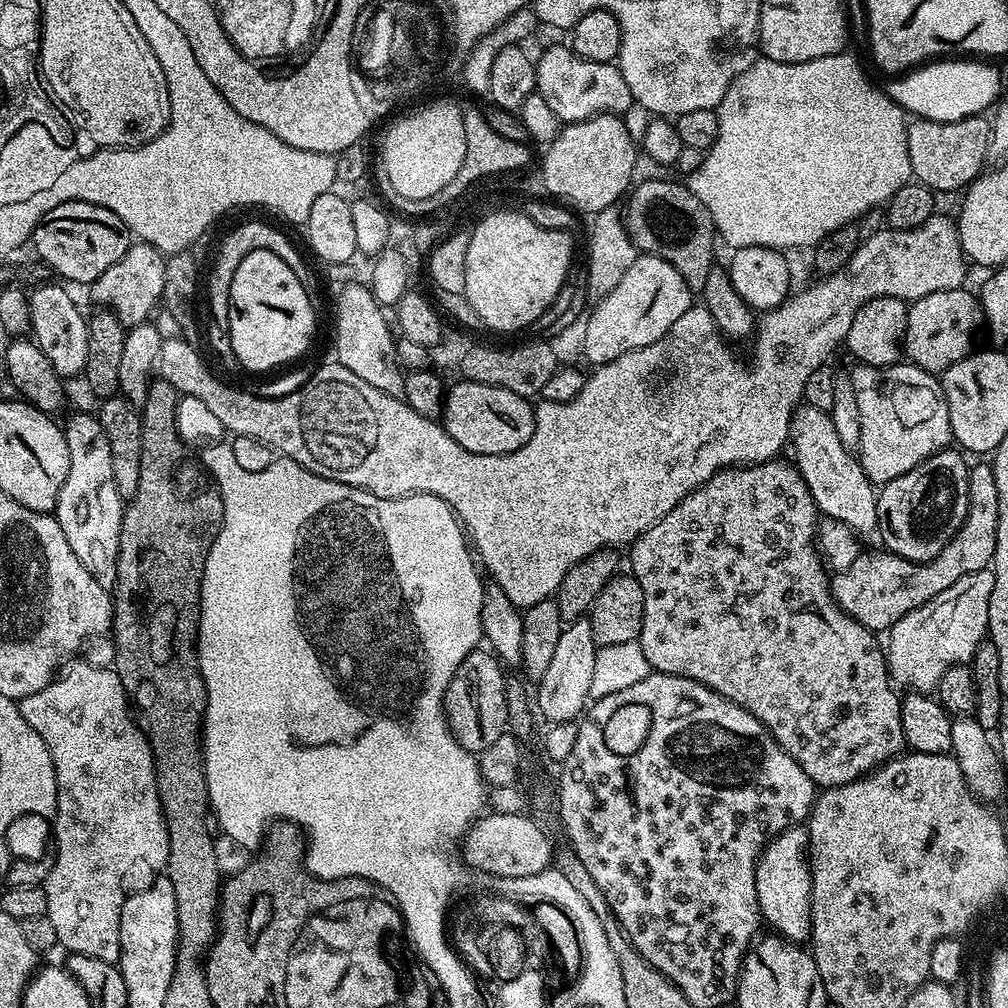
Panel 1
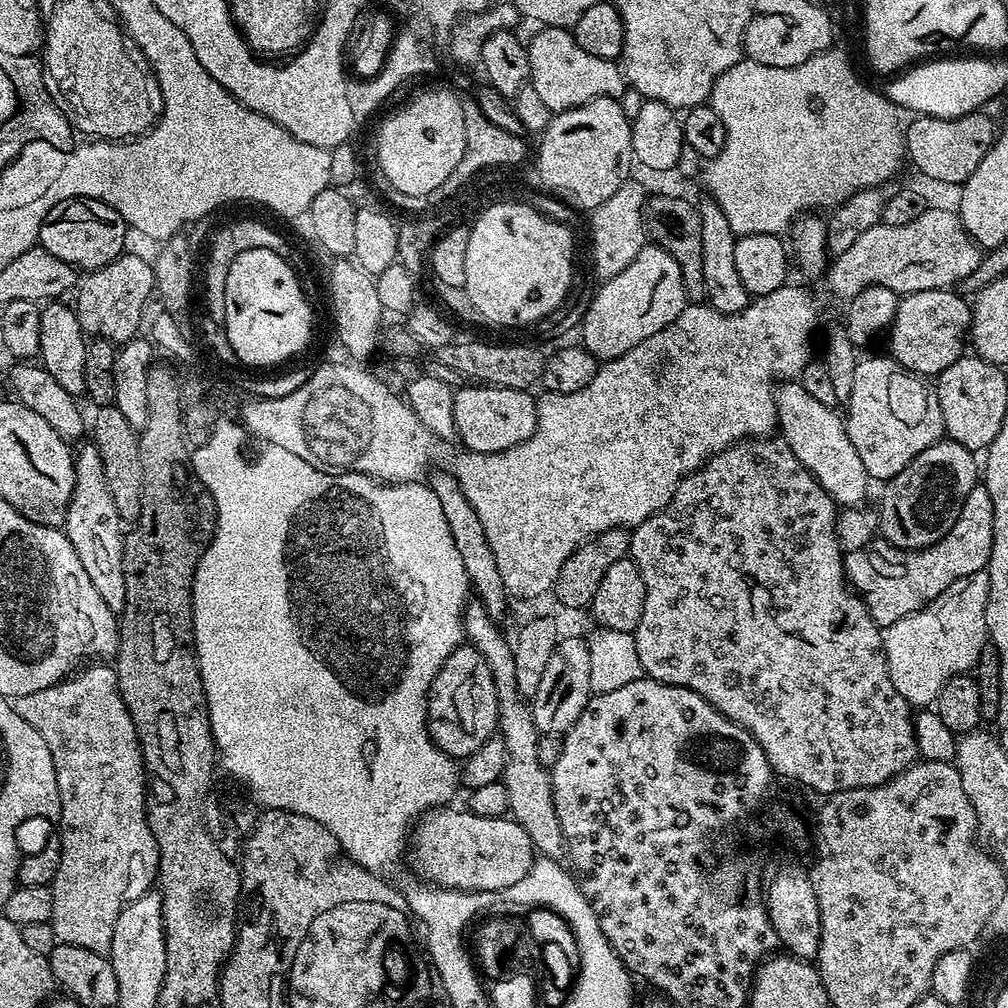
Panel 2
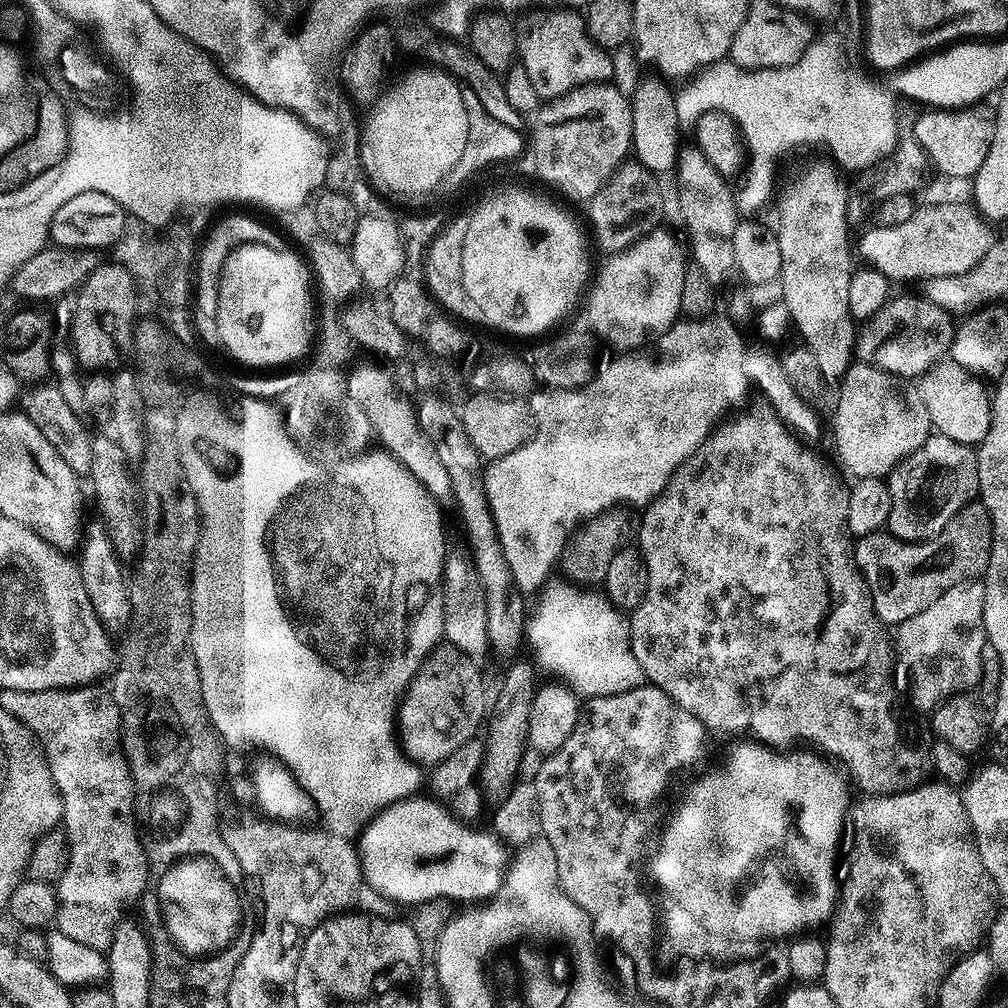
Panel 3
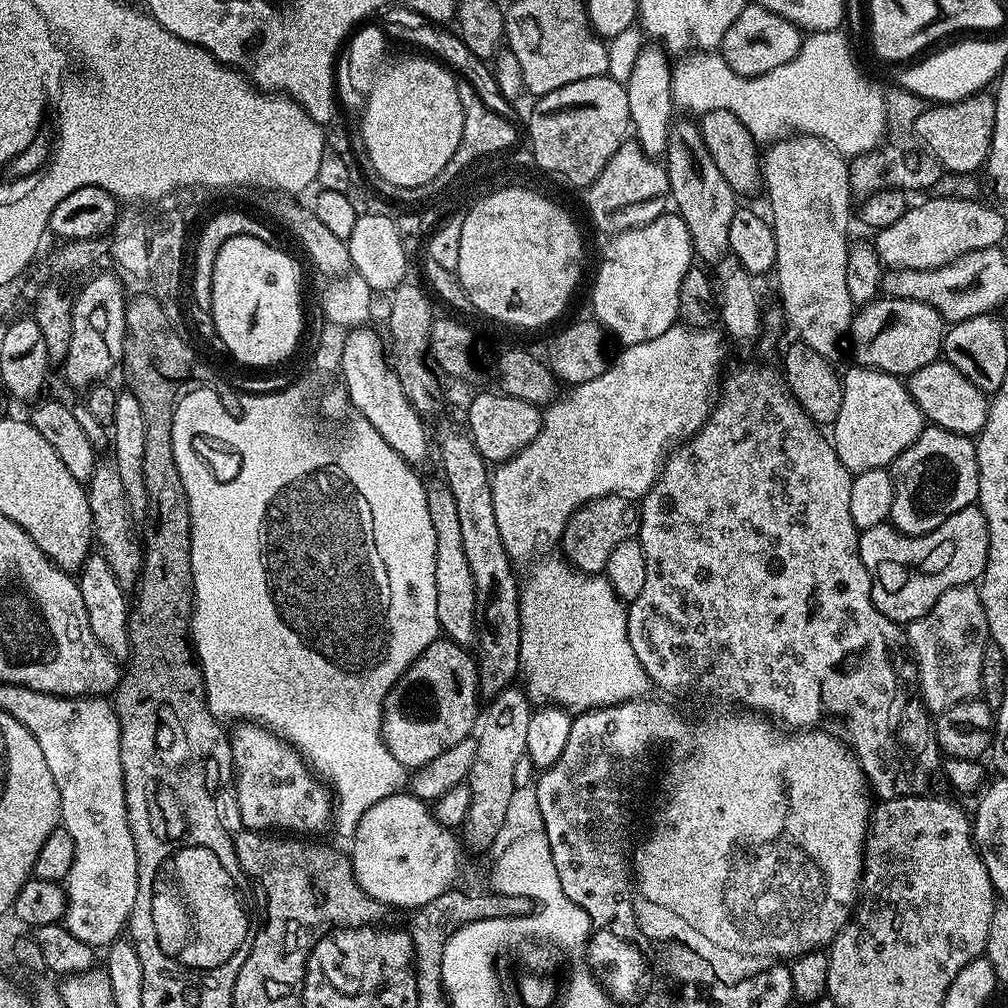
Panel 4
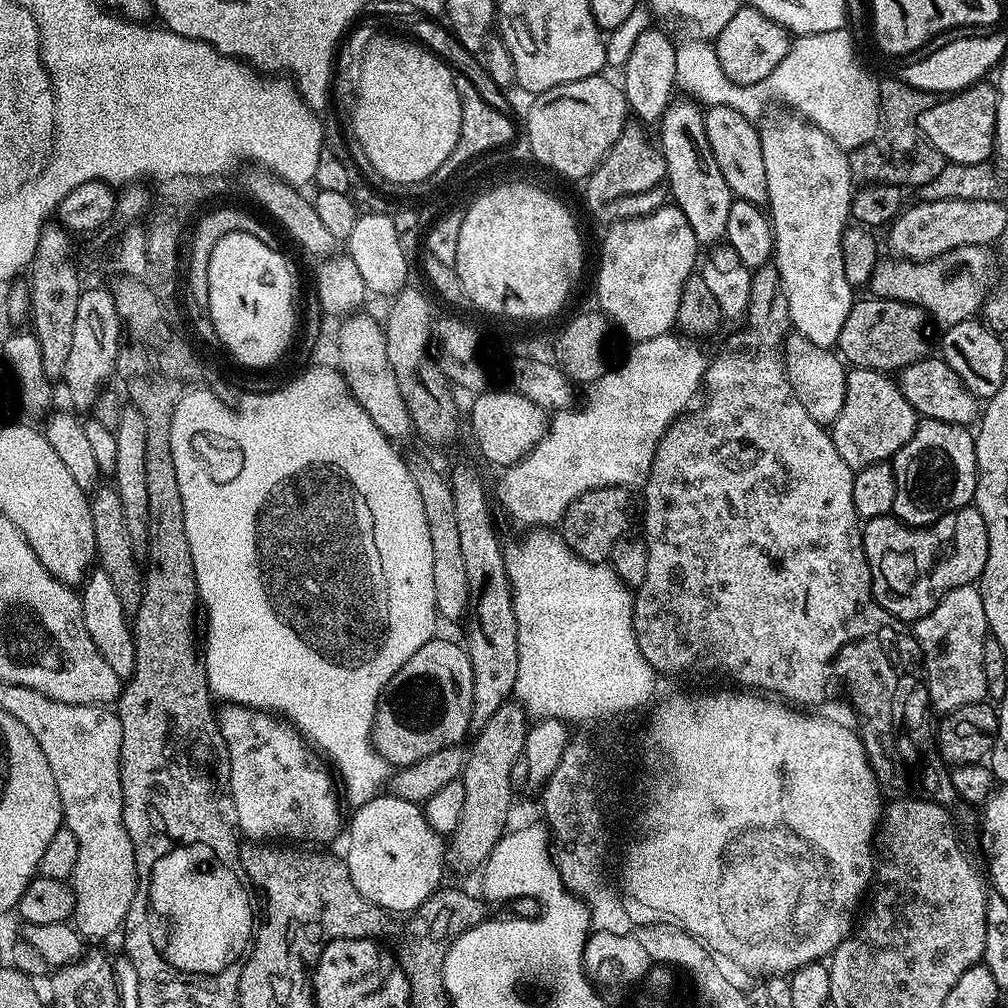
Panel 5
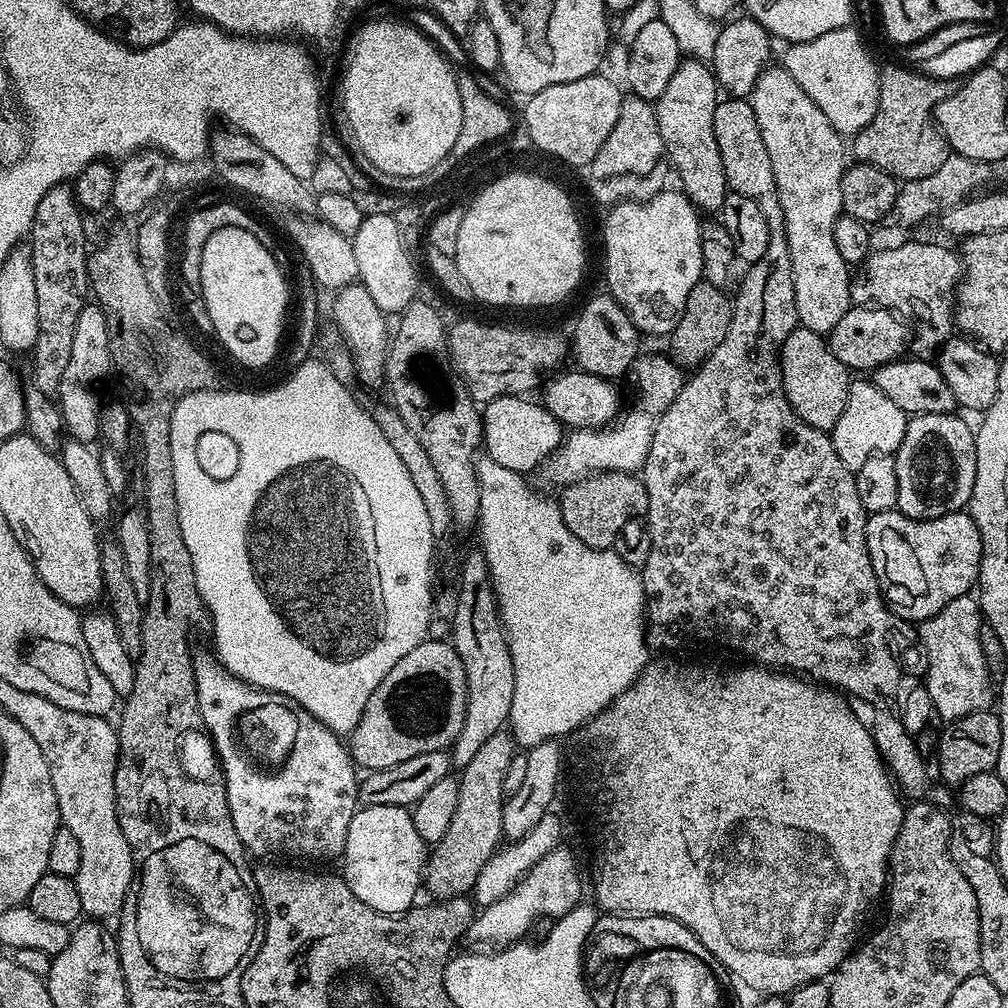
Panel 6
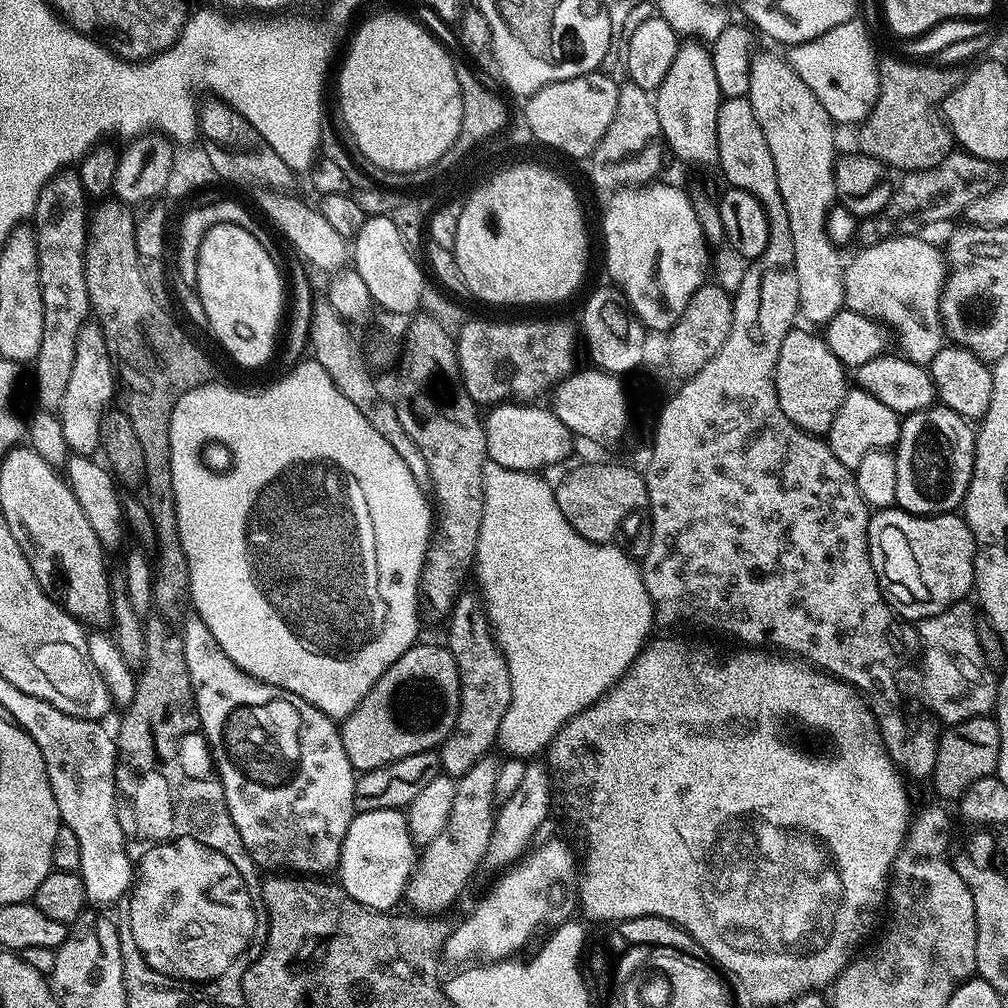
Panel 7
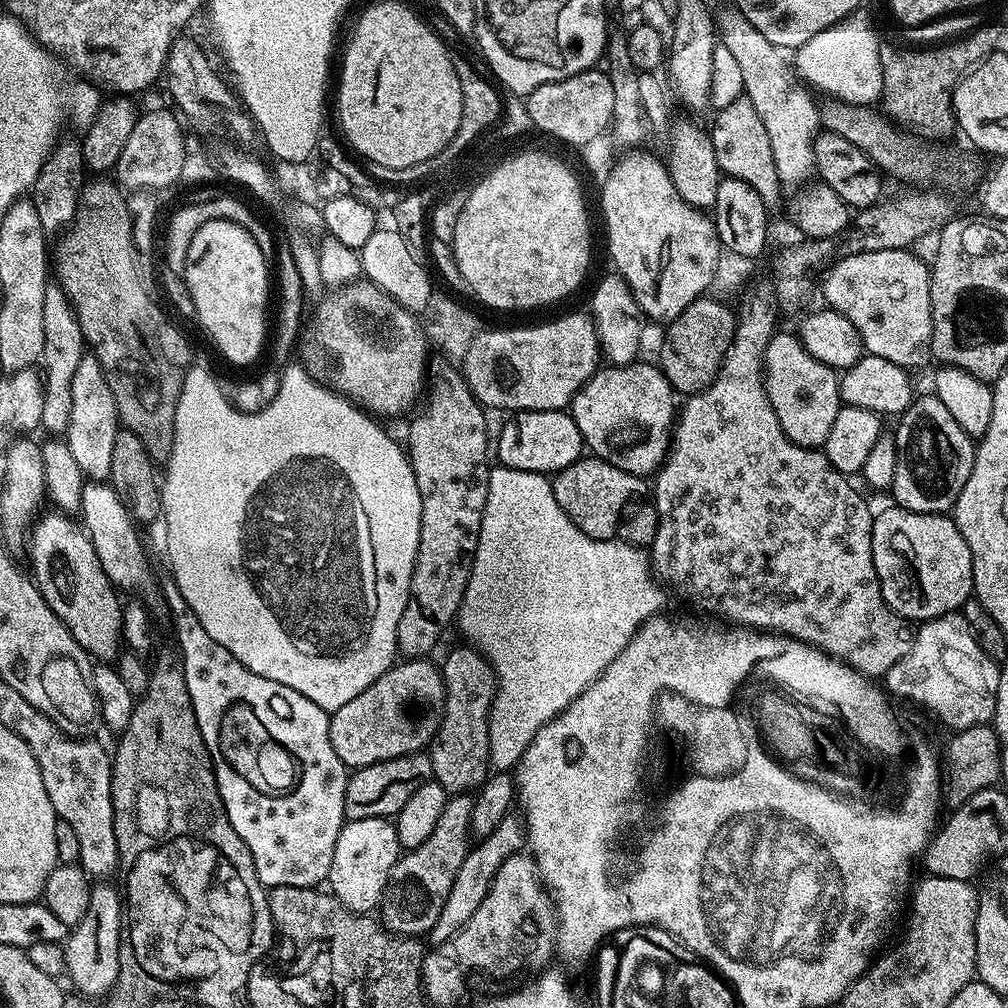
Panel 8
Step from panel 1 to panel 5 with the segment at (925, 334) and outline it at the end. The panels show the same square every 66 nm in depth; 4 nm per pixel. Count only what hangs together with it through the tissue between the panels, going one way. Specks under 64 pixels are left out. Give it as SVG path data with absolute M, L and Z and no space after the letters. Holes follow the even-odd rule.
M857 299L853 303L850 314L846 314L846 322L842 322L838 352L852 368L869 368L875 372L896 374L900 369L910 366L915 360L923 360L929 355L928 340L924 337L926 313L921 308L915 308L912 304L904 304L901 300L867 299Z

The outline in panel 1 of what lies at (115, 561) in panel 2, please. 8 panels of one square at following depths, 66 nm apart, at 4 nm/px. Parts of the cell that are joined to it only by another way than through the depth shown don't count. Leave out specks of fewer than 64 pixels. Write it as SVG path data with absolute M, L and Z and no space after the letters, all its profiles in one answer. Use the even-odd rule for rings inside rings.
M88 412L72 416L64 428L70 450L70 470L58 494L55 517L70 542L70 550L78 554L78 562L90 570L98 586L115 589L118 578L118 542L124 517L125 501L114 482L114 466L110 466L110 442L99 419Z

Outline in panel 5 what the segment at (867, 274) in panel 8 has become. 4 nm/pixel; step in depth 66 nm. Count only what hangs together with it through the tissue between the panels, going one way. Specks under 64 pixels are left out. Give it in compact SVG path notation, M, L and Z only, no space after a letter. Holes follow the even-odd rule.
M971 244L970 246L961 246L961 248L944 252L940 256L935 256L929 260L881 259L875 270L872 271L871 295L881 300L901 300L904 304L912 304L915 308L921 308L931 319L933 316L936 319L937 329L953 328L958 326L958 322L971 319L981 309L984 298L990 291L988 260L984 257L984 252L985 249L981 245Z

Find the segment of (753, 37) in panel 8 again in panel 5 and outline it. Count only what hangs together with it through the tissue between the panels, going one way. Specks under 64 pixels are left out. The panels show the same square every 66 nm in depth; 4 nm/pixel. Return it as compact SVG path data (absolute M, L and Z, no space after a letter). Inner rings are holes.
M787 111L765 115L760 128L768 187L766 212L772 222L774 263L780 272L780 291L786 298L791 327L799 335L810 338L814 346L832 348L840 339L842 322L846 322L846 314L850 314L854 303L854 285L846 282L842 262L842 234L852 211L854 177L848 165L848 152L840 148L830 134L795 111Z

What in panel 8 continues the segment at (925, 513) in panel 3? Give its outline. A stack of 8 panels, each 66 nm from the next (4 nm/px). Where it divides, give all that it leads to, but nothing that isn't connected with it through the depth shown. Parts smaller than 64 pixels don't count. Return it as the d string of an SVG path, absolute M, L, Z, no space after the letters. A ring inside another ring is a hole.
M934 394L928 396L917 395L912 401L912 405L907 408L899 417L900 425L894 429L896 438L896 473L894 474L894 482L890 489L890 495L893 496L895 503L902 508L908 508L911 512L935 512L937 514L948 514L956 507L956 499L958 494L962 494L962 486L966 486L966 478L970 478L970 470L974 466L974 458L976 457L976 444L973 437L966 434L966 430L962 430L962 426L958 426L958 422L954 422L954 414L950 414L950 410L946 410L946 406L942 406L942 402Z

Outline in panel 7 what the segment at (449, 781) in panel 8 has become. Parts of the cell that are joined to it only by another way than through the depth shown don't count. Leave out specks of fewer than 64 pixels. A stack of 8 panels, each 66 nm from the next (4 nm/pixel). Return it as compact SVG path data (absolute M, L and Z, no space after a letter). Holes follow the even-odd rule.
M460 595L447 621L446 647L452 653L460 675L460 709L454 730L444 739L438 751L441 769L453 778L465 776L479 760L491 753L488 751L496 744L502 718L510 706L510 670L506 666L506 658L496 645L483 607L478 606L477 597L472 596Z

